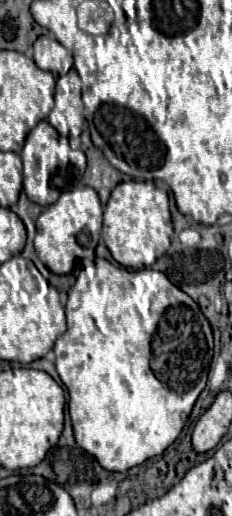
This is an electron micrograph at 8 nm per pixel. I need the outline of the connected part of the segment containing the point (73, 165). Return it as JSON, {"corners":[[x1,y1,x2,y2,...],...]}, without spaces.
{"corners":[[41,121,29,135,21,151,23,191,37,205,51,205,59,199,61,191,81,185,85,171,85,153,81,149,71,149,69,140,61,137,47,121]]}

